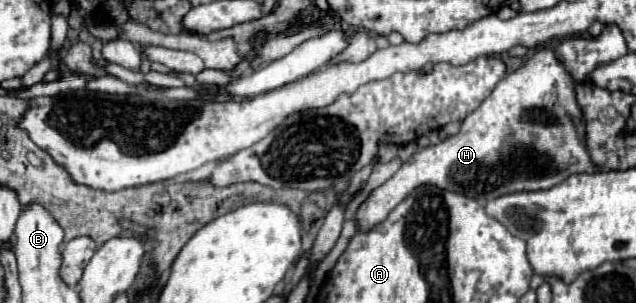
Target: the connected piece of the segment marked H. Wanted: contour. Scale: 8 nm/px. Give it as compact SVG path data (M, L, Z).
M540 48L518 70L510 72L502 82L498 82L492 94L470 116L466 116L456 136L450 136L436 146L428 146L414 152L388 182L376 188L356 212L358 228L370 230L376 224L380 224L390 214L390 210L396 204L400 204L420 184L432 184L444 190L464 194L474 200L492 200L510 192L546 190L564 182L572 174L600 170L590 160L588 148L584 144L586 122L582 120L582 110L578 108L574 86L576 86L576 80L570 76L562 60L556 56L556 50Z

